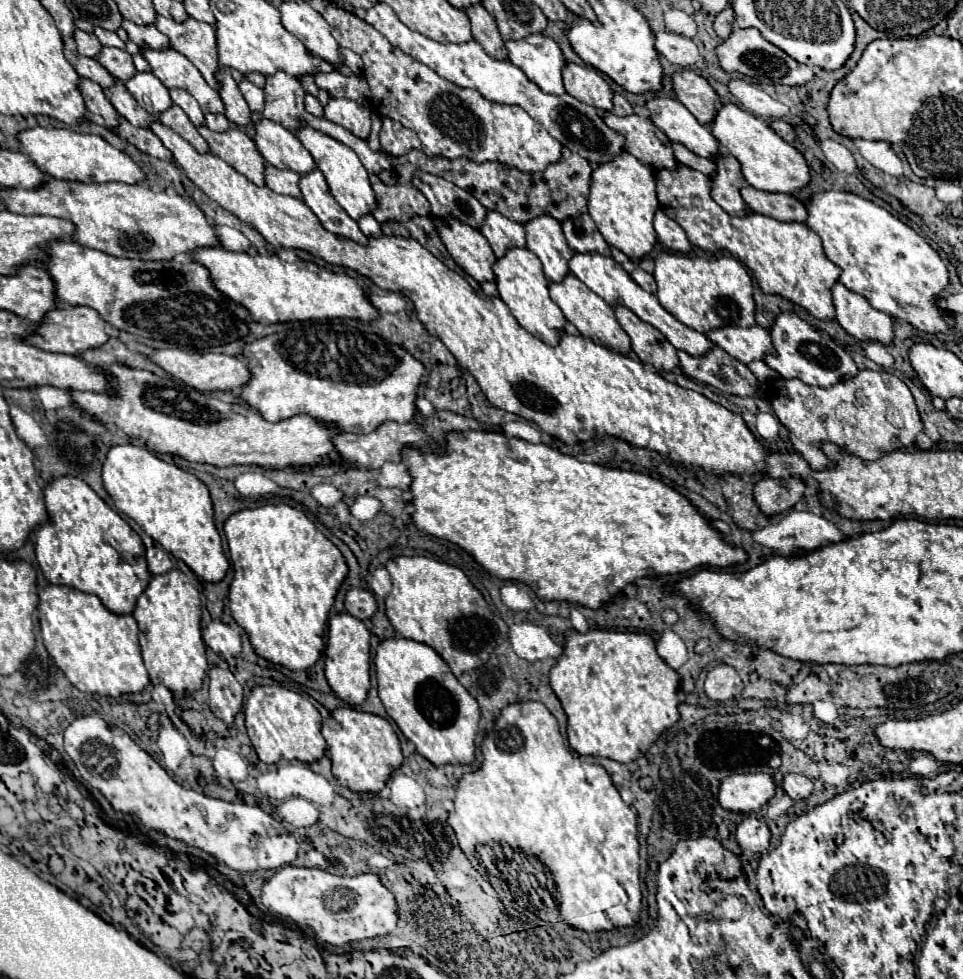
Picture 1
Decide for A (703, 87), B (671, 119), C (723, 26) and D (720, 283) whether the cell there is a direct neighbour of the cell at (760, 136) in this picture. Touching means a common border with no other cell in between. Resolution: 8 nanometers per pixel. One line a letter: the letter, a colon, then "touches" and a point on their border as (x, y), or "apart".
A: touches (715, 114)
B: touches (715, 137)
C: apart
D: apart

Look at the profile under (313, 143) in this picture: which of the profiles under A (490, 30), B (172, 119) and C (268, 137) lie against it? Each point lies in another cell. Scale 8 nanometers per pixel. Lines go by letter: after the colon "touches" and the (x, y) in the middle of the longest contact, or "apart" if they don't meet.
A: apart
B: apart
C: touches (305, 148)

